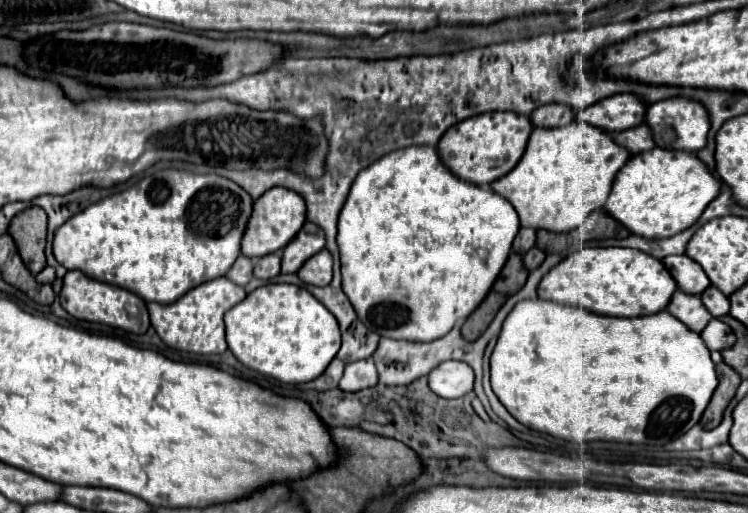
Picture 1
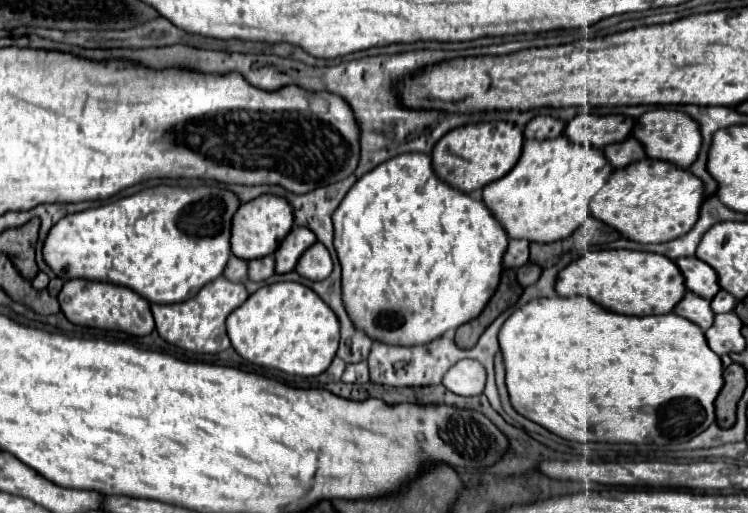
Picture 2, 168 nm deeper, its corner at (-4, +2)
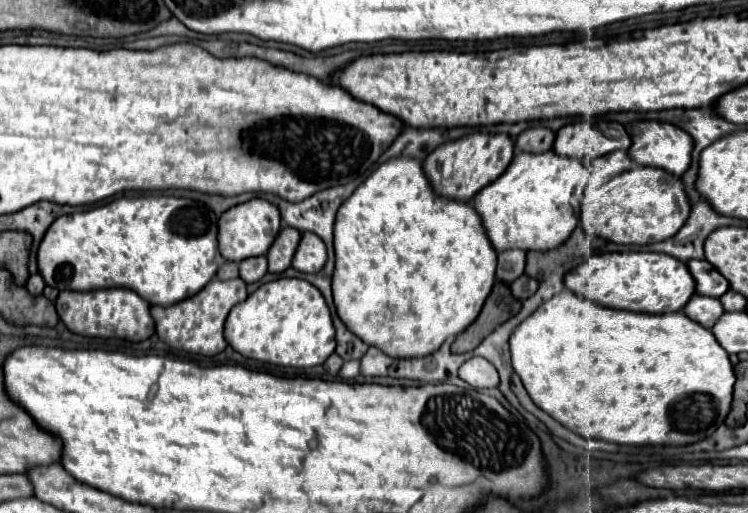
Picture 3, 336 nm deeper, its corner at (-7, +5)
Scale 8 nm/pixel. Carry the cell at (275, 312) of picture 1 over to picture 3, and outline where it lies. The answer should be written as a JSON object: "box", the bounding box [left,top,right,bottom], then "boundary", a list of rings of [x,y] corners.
{"box":[225,278,335,368],"boundary":[[[299,278],[261,284],[247,300],[233,306],[225,322],[225,338],[245,358],[291,368],[321,366],[335,350],[327,302],[313,284]]]}

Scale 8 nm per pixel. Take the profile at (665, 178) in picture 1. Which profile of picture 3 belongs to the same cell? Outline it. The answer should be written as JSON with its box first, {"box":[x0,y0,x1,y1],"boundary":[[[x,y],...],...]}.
{"box":[581,166,689,244],"boundary":[[[635,166],[617,174],[597,190],[585,190],[581,200],[581,224],[587,234],[603,236],[617,244],[661,242],[689,218],[689,198],[683,180],[661,172],[661,168]]]}

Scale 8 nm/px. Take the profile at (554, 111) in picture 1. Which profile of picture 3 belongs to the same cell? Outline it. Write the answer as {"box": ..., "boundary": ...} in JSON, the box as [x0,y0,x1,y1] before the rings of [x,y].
{"box":[515,126,555,152],"boundary":[[[539,126],[539,128],[527,128],[525,132],[521,132],[517,136],[515,146],[525,152],[545,152],[553,148],[553,140],[555,140],[555,132]]]}

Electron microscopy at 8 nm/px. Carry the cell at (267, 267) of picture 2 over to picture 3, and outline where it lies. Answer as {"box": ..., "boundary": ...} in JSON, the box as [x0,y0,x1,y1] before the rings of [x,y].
{"box":[239,256,267,284],"boundary":[[[257,256],[257,258],[247,258],[243,262],[239,262],[239,272],[241,278],[249,284],[249,282],[257,282],[267,274],[267,256]]]}

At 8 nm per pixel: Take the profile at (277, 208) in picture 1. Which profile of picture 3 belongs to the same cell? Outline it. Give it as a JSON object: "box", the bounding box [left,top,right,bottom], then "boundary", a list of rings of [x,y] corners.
{"box":[219,198,281,262],"boundary":[[[253,198],[249,202],[237,204],[237,206],[229,208],[219,218],[219,250],[221,250],[221,256],[231,260],[231,262],[241,262],[241,260],[251,258],[251,256],[267,254],[267,250],[271,248],[279,230],[281,230],[281,214],[267,200]]]}

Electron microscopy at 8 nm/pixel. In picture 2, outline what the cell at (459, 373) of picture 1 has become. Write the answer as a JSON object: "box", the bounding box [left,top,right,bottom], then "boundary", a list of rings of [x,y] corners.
{"box":[444,359,486,395],"boundary":[[[474,359],[458,361],[444,377],[444,387],[456,395],[480,395],[486,385],[486,371]]]}

